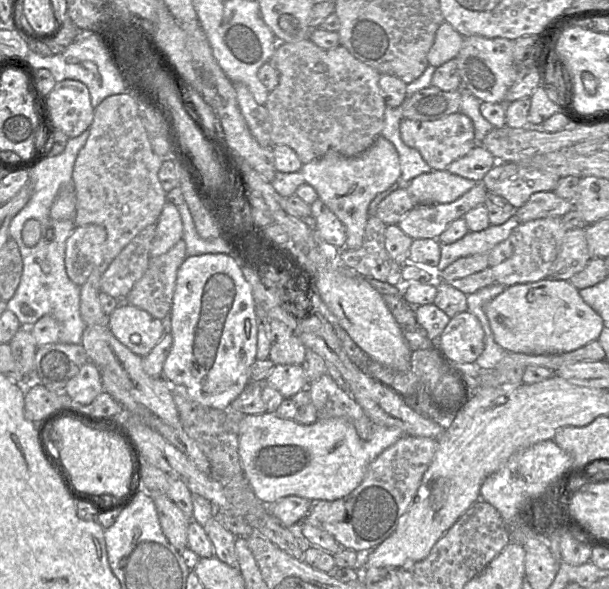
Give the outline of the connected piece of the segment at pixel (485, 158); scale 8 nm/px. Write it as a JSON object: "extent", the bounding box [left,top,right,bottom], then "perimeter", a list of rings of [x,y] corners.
{"extent":[447,144,497,183],"perimeter":[[[477,144],[468,154],[449,164],[447,171],[478,183],[497,162],[487,149]]]}

